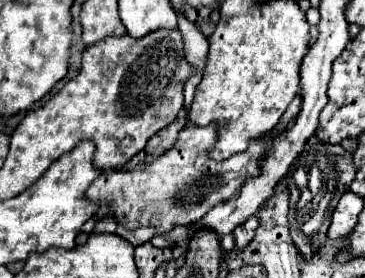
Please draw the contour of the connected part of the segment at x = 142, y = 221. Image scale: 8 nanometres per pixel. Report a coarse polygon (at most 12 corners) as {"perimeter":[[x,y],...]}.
{"perimeter":[[216,123],[86,191],[128,229],[194,225],[260,173],[278,133],[212,161]]}

